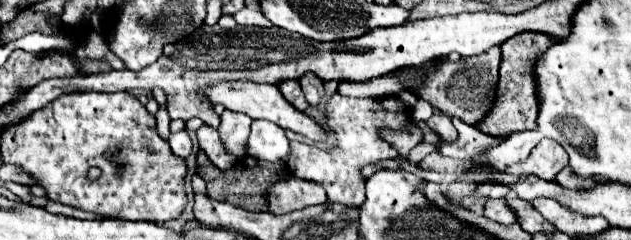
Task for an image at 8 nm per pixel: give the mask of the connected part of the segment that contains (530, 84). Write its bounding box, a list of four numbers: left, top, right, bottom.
[475,32,553,138]

